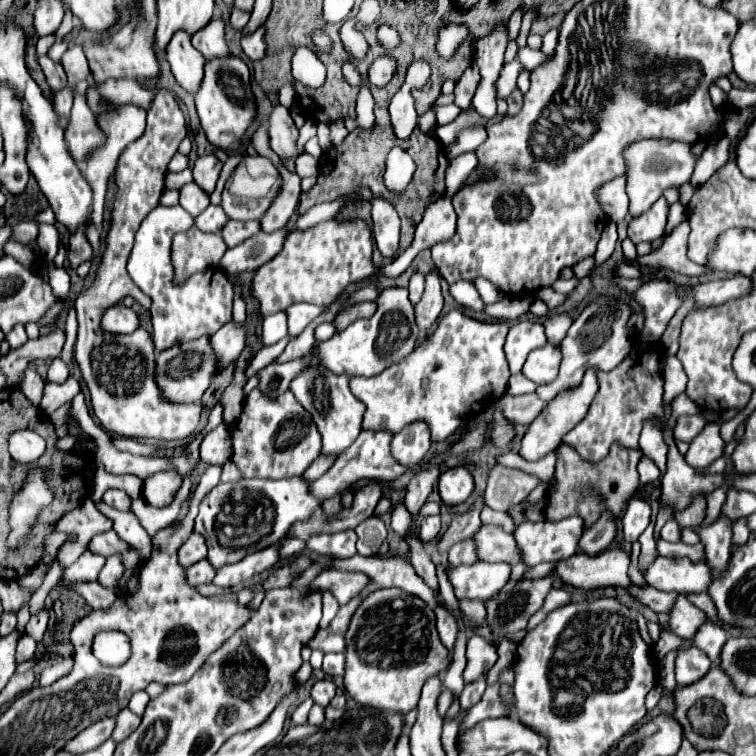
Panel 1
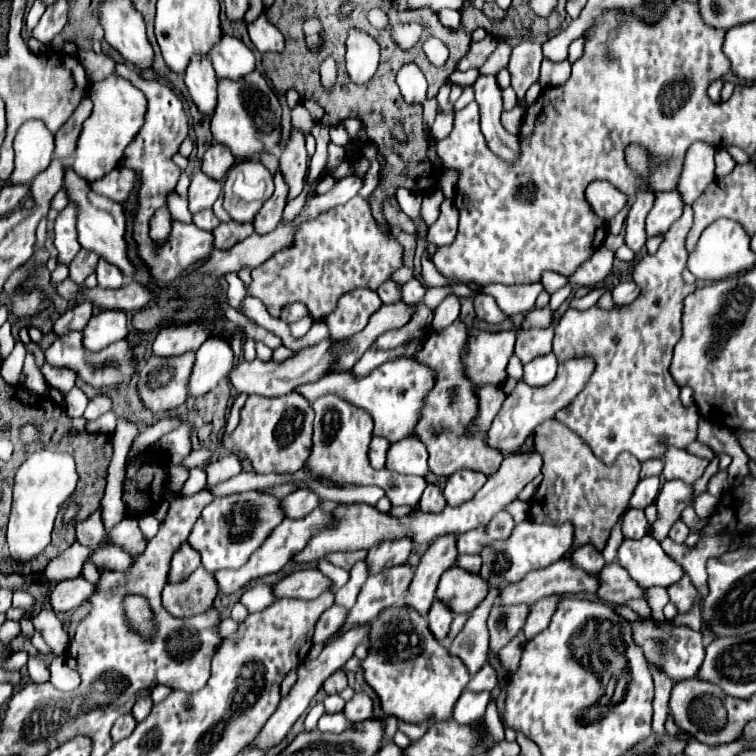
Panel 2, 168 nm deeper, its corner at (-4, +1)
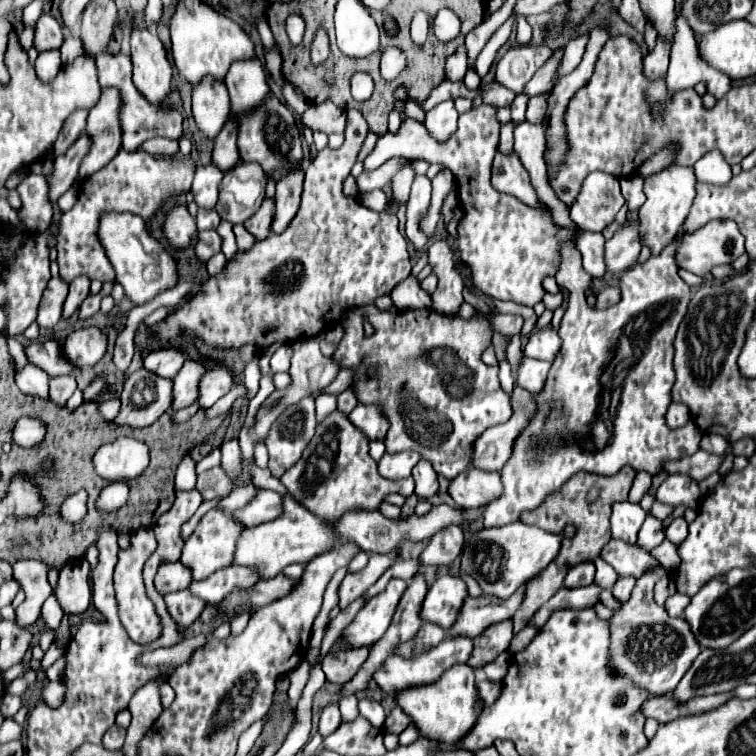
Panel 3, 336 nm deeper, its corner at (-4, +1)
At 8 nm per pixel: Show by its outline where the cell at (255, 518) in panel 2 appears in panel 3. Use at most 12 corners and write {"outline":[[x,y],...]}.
{"outline":[[206,512],[180,562],[194,580],[232,564],[242,526]]}

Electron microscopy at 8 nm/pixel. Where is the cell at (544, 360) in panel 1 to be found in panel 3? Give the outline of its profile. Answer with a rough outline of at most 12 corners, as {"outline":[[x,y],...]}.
{"outline":[[522,358],[516,386],[536,394],[544,388],[548,362]]}

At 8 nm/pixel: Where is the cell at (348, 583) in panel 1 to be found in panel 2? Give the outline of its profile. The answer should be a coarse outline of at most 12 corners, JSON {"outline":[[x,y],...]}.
{"outline":[[318,568],[292,572],[274,586],[276,598],[312,600],[334,582]]}

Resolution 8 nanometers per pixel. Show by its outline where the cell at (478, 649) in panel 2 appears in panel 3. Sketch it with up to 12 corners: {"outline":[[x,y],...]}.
{"outline":[[450,638],[418,658],[392,656],[376,672],[390,696],[436,682],[466,664],[470,638]]}

